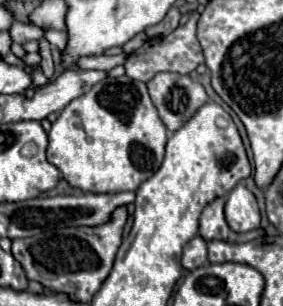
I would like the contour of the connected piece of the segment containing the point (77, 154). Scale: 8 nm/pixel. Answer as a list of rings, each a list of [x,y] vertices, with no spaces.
[[[126,75],[96,83],[86,95],[74,99],[64,107],[58,119],[52,123],[48,133],[48,161],[58,167],[62,177],[70,183],[70,187],[88,191],[88,193],[116,193],[116,191],[136,191],[142,181],[152,177],[166,153],[166,127],[158,117],[158,111],[148,95],[146,83],[134,81]]]

